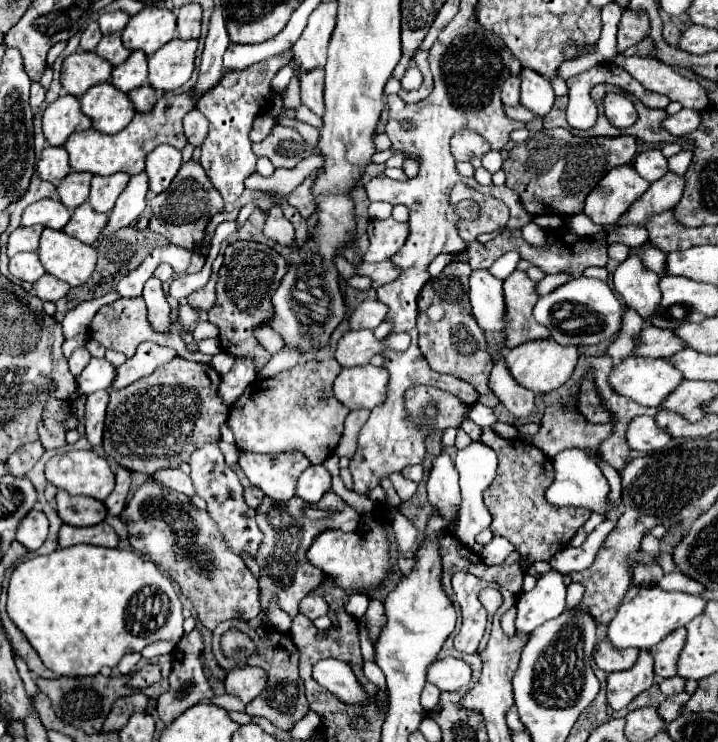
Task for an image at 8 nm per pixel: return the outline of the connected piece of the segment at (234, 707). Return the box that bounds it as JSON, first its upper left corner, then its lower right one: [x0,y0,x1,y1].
[209,694,246,712]

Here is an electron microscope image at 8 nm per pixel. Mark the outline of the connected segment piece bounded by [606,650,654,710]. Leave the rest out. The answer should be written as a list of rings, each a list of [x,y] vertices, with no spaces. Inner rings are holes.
[[[640,650],[638,662],[624,672],[608,674],[608,706],[612,710],[622,710],[628,706],[638,694],[648,690],[654,684],[652,656],[648,650]]]

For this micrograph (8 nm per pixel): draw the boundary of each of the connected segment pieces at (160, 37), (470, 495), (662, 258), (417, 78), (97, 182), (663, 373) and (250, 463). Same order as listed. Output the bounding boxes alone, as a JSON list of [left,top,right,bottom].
[[122,8,176,56],[454,442,498,548],[638,242,666,276],[400,66,423,90],[88,172,130,214],[608,358,682,406],[238,450,312,500]]

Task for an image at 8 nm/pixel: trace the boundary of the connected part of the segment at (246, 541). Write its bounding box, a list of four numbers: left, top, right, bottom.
[190,444,264,560]

